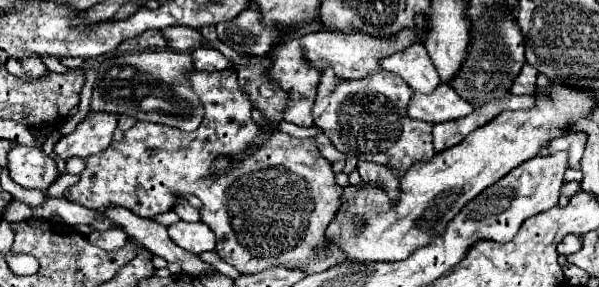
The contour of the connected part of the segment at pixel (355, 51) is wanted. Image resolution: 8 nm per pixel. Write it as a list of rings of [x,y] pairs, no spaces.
[[[316,31],[316,33],[308,33],[300,39],[302,43],[302,49],[304,49],[304,57],[320,71],[324,71],[328,65],[336,71],[338,77],[342,79],[362,79],[370,73],[376,73],[380,71],[380,57],[386,57],[386,55],[392,55],[396,51],[402,51],[404,47],[408,47],[412,41],[416,39],[416,35],[412,31],[404,31],[400,33],[398,37],[390,37],[390,39],[378,39],[378,37],[366,37],[362,33],[352,33],[352,35],[346,35],[342,37],[340,33],[334,33],[334,31]]]

